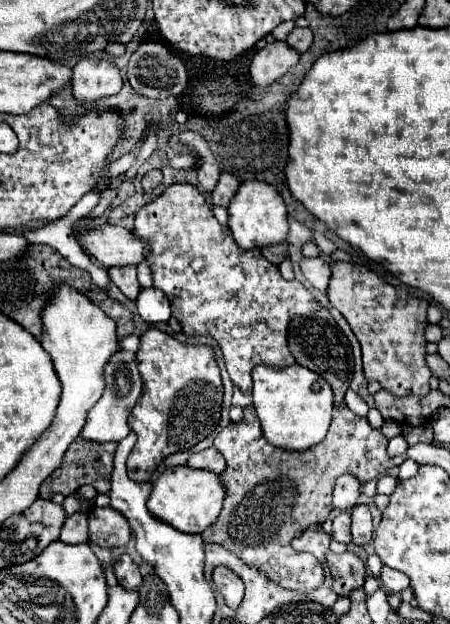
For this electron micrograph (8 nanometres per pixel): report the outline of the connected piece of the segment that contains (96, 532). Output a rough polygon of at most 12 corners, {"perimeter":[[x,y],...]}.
{"perimeter":[[114,508],[88,512],[88,536],[102,548],[126,546],[128,520]]}

